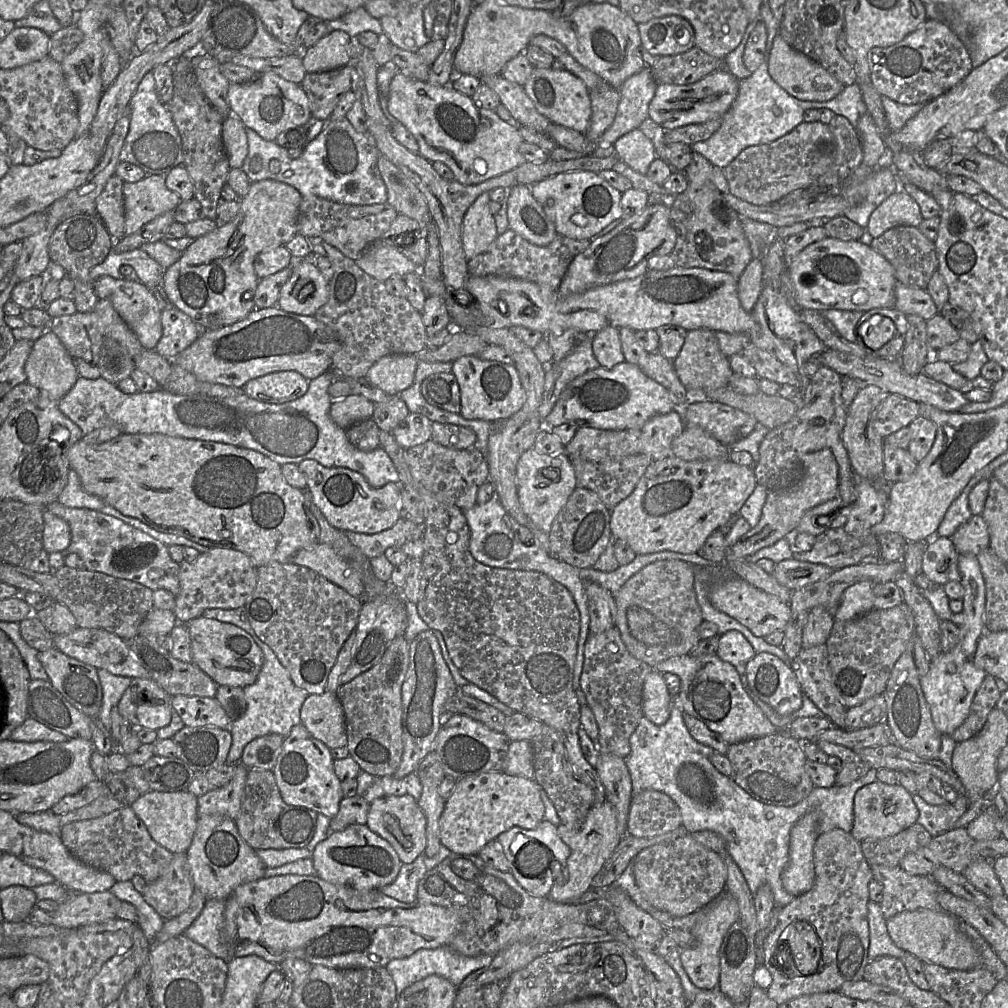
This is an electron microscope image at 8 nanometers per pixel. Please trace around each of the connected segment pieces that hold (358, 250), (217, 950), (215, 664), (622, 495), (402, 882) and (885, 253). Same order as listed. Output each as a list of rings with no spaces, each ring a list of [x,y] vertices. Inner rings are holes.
[[[315,195],[302,196],[297,216],[297,234],[319,237],[355,261],[371,244],[379,241],[397,215],[398,212],[388,203],[347,205]]]
[[[207,900],[199,917],[183,934],[229,963],[229,952],[223,941],[225,905],[226,900]]]
[[[200,616],[189,622],[191,655],[197,665],[219,686],[246,687],[253,684],[263,665],[261,648],[242,628],[217,619]]]
[[[645,454],[598,463],[582,460],[580,457],[569,459],[575,469],[576,487],[596,493],[610,511],[634,491],[653,462]]]
[[[441,845],[438,853],[432,858],[428,858],[422,854],[410,864],[403,863],[393,883],[384,886],[379,890],[386,896],[394,898],[400,902],[416,902],[419,881],[428,870],[433,869],[450,854],[451,851]]]
[[[893,227],[873,238],[869,246],[891,264],[897,283],[926,289],[931,277],[938,271],[939,260],[935,244],[925,237],[918,227]]]

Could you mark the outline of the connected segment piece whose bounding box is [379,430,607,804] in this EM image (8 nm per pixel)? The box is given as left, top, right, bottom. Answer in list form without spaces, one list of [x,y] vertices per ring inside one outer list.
[[[379,430],[379,443],[394,464],[400,485],[416,491],[426,507],[424,549],[438,563],[438,572],[428,580],[424,596],[417,603],[419,616],[431,630],[442,633],[449,657],[463,678],[515,712],[533,717],[559,733],[573,776],[593,790],[596,804],[604,802],[607,799],[603,784],[595,768],[584,757],[578,735],[581,704],[573,689],[573,677],[580,615],[571,593],[540,572],[490,567],[476,561],[469,551],[470,529],[463,511],[437,499],[414,479],[403,457],[404,448],[398,445],[391,432]]]

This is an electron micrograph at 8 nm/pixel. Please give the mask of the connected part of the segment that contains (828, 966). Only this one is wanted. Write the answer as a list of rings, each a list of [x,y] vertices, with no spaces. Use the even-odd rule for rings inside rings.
[[[842,829],[823,833],[814,845],[813,863],[813,887],[808,892],[794,897],[780,909],[777,924],[764,942],[763,965],[772,978],[766,992],[778,1005],[800,996],[836,992],[846,982],[861,981],[869,963],[868,903],[869,883],[873,879],[873,873],[863,855],[861,842]],[[797,921],[807,923],[813,928],[820,941],[821,958],[813,974],[792,977],[782,970],[780,958],[786,955],[789,965],[790,955],[786,942],[781,941],[781,935],[790,924]]]

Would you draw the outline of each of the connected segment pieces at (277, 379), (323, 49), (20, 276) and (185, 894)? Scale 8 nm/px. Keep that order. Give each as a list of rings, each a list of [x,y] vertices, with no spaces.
[[[279,371],[248,381],[244,394],[258,401],[282,404],[303,396],[309,381],[296,371]]]
[[[332,30],[301,54],[308,73],[327,72],[353,64],[347,46],[351,37],[342,30]]]
[[[47,217],[46,225],[40,232],[21,241],[22,250],[14,267],[18,282],[45,273],[51,262],[50,239],[59,224],[60,222],[51,222]]]
[[[179,853],[158,879],[147,884],[142,895],[164,920],[171,920],[189,908],[194,891],[186,853]]]

